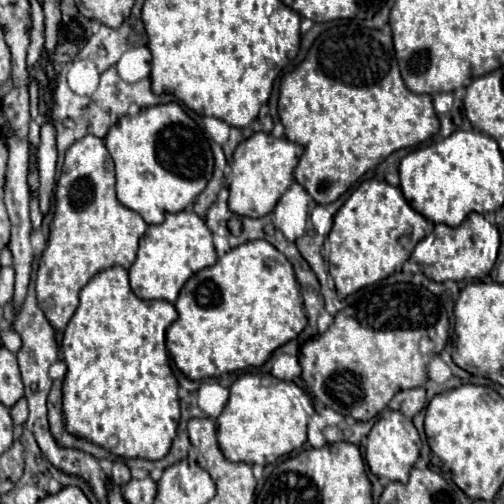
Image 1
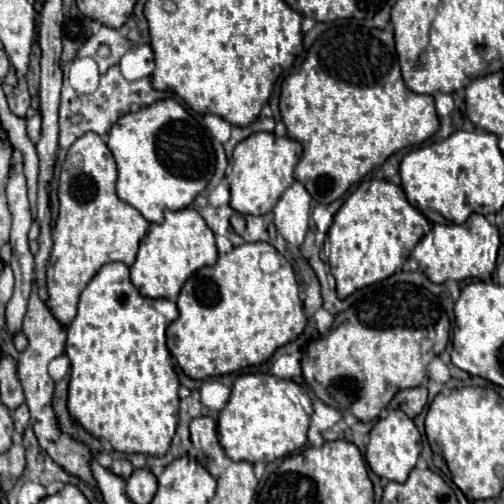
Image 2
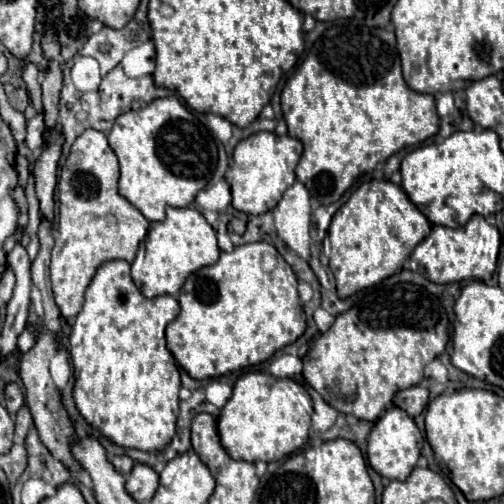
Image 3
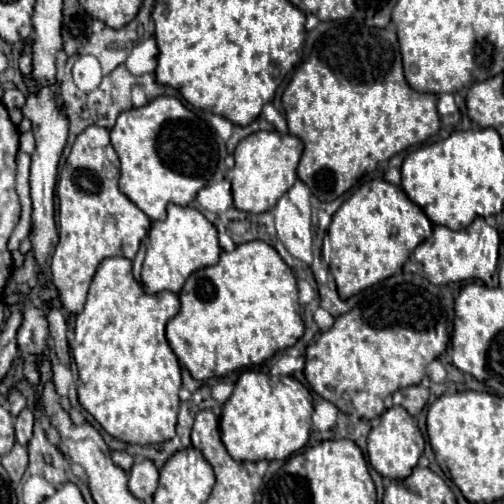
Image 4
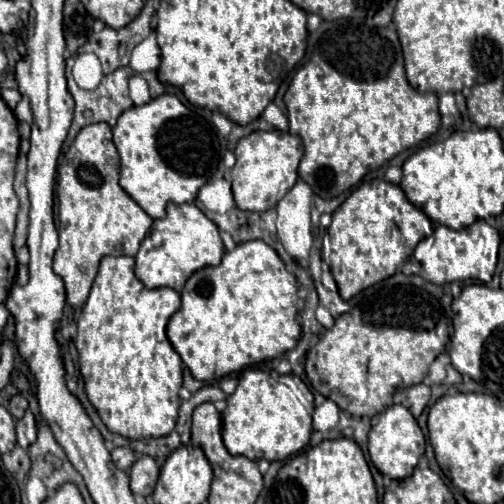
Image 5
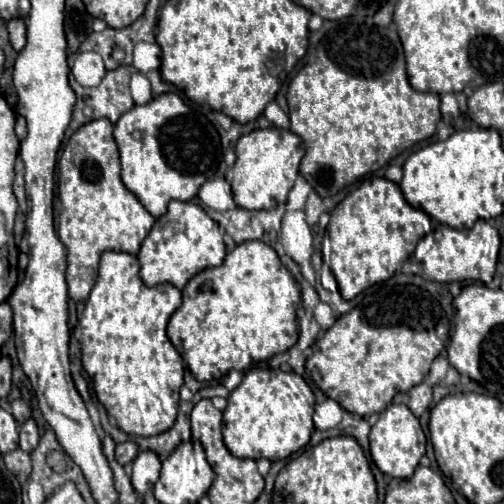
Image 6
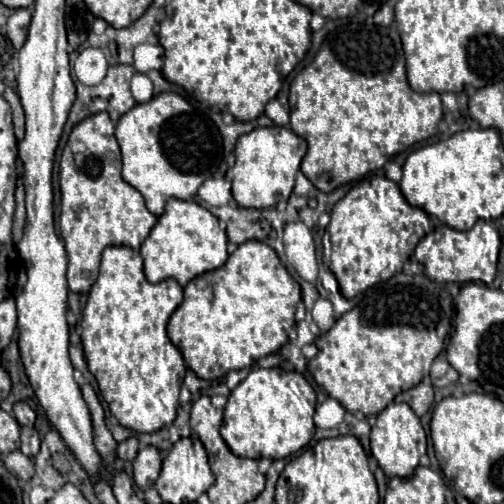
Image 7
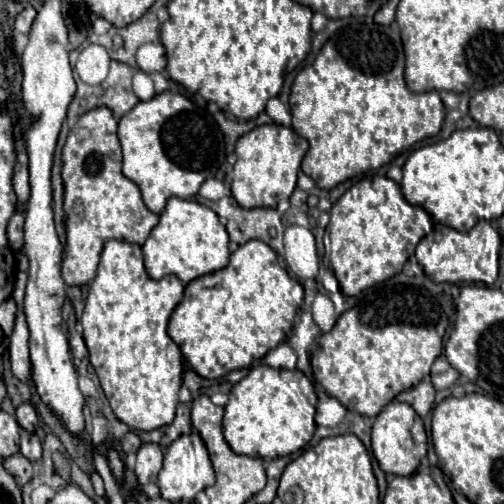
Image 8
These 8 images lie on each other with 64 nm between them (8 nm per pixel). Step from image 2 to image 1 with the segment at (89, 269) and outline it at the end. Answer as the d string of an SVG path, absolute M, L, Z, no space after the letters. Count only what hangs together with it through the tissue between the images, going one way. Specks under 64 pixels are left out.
M84 136L84 140L78 140L68 148L66 160L62 166L62 176L56 186L56 212L50 222L50 236L48 236L48 248L44 250L36 274L36 294L38 304L44 310L46 318L56 330L64 330L68 320L74 316L78 308L78 292L94 278L100 270L110 266L124 266L130 268L136 260L138 252L138 240L146 232L148 224L144 218L126 208L118 202L116 190L114 190L114 162L104 146L104 140L98 136Z

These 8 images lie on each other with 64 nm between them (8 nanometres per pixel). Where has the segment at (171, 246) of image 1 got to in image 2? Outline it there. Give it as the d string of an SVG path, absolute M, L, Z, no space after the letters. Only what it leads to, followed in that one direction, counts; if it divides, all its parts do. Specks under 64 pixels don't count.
M194 208L166 210L164 214L164 222L150 224L146 238L140 242L136 262L130 266L130 276L132 284L142 296L176 300L180 288L196 270L200 270L202 266L216 264L218 250L212 230Z

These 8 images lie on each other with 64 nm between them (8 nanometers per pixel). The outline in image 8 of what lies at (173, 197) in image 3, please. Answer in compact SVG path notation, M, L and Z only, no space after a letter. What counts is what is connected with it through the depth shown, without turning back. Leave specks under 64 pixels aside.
M162 92L146 102L138 102L128 114L124 114L118 122L118 138L122 144L122 172L126 178L138 184L144 204L154 212L160 214L170 196L178 198L192 198L198 194L200 184L206 178L212 178L220 164L226 158L224 152L224 138L214 122L214 118L194 106L188 98L174 92Z

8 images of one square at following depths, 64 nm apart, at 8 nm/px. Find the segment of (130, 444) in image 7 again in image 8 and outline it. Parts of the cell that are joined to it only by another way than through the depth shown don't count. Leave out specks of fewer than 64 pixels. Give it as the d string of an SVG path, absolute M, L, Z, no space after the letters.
M128 432L124 438L122 438L122 450L124 452L136 452L140 448L140 438L134 434L134 432Z

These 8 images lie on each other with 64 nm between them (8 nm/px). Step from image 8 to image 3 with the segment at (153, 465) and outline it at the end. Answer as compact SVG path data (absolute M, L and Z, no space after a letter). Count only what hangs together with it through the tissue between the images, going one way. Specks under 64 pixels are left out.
M134 464L126 480L126 490L136 502L146 502L158 490L158 474L148 464Z

